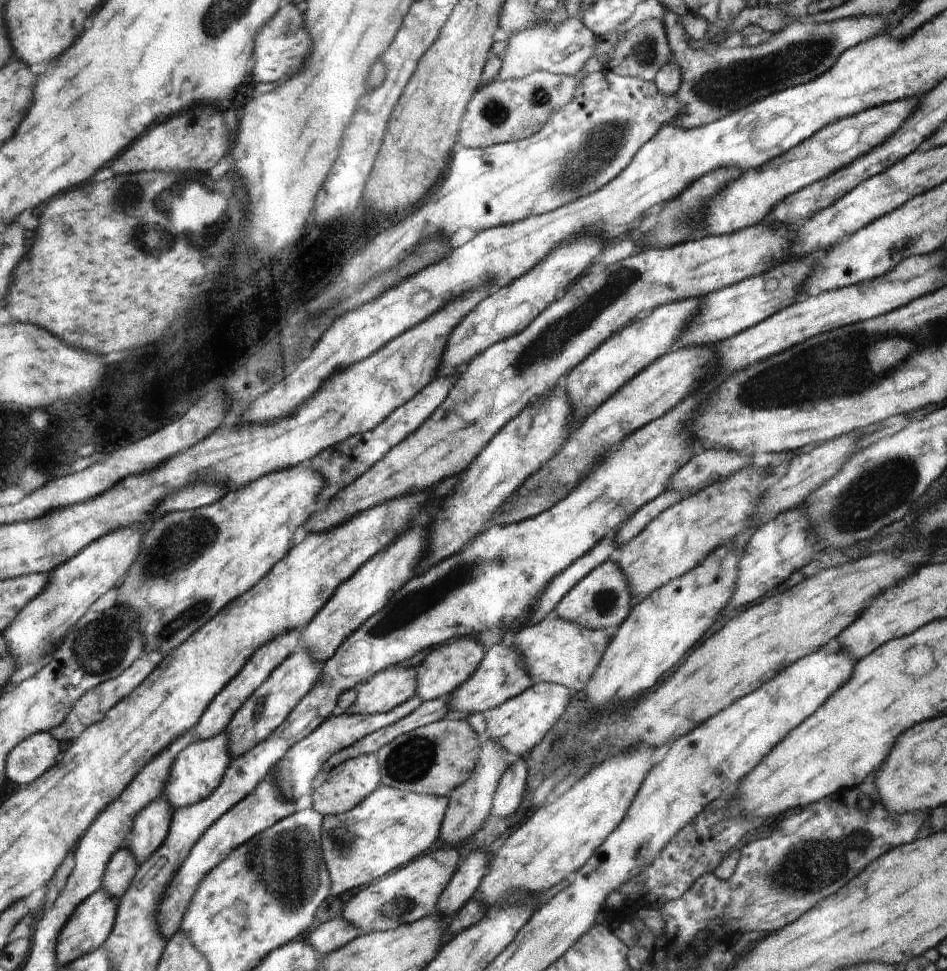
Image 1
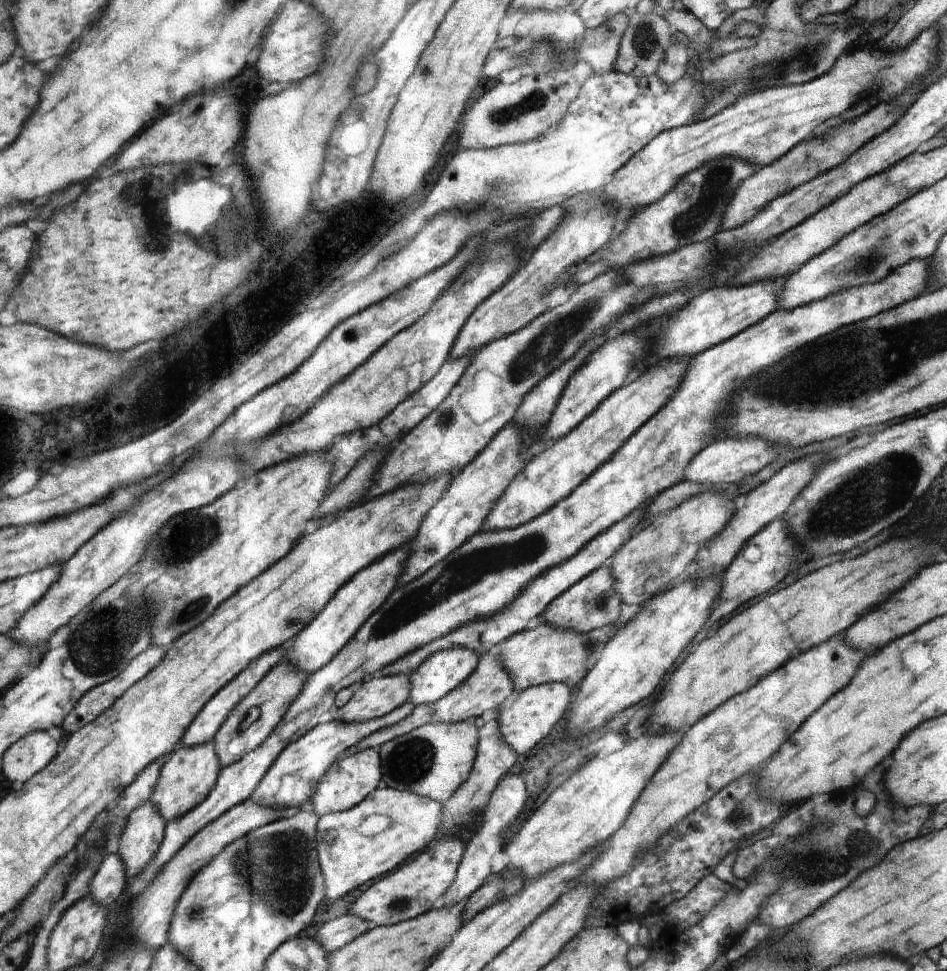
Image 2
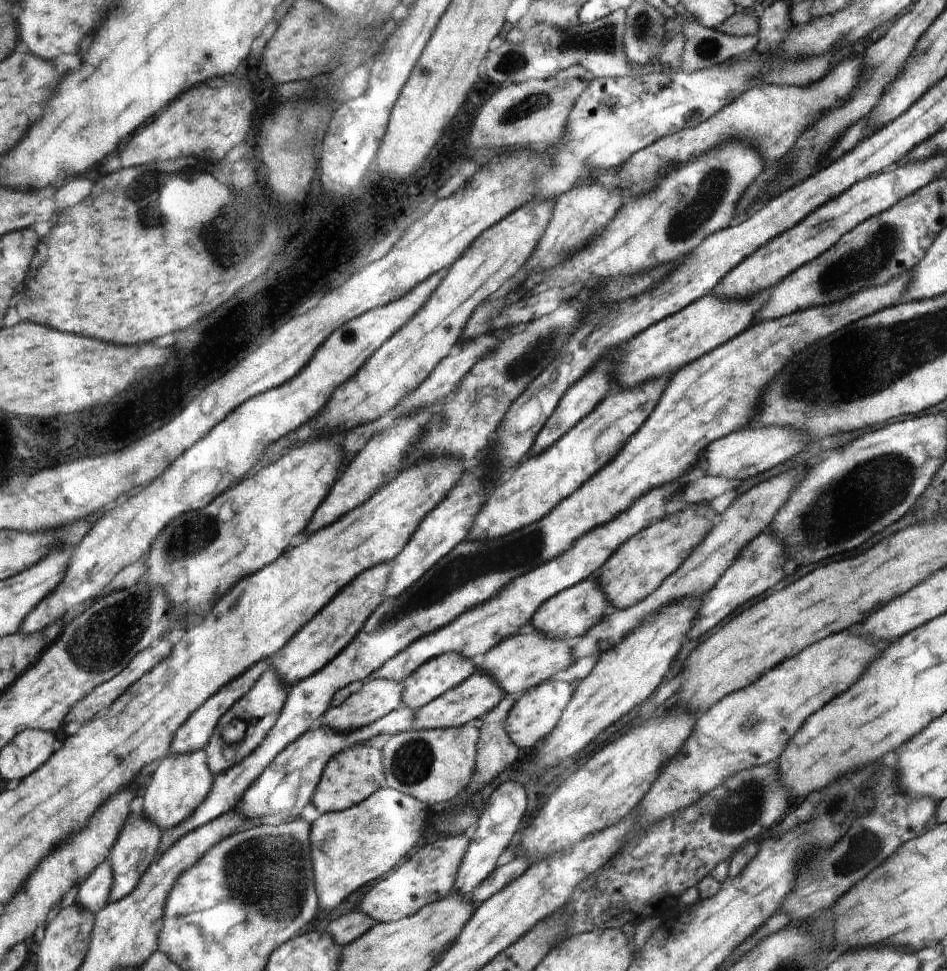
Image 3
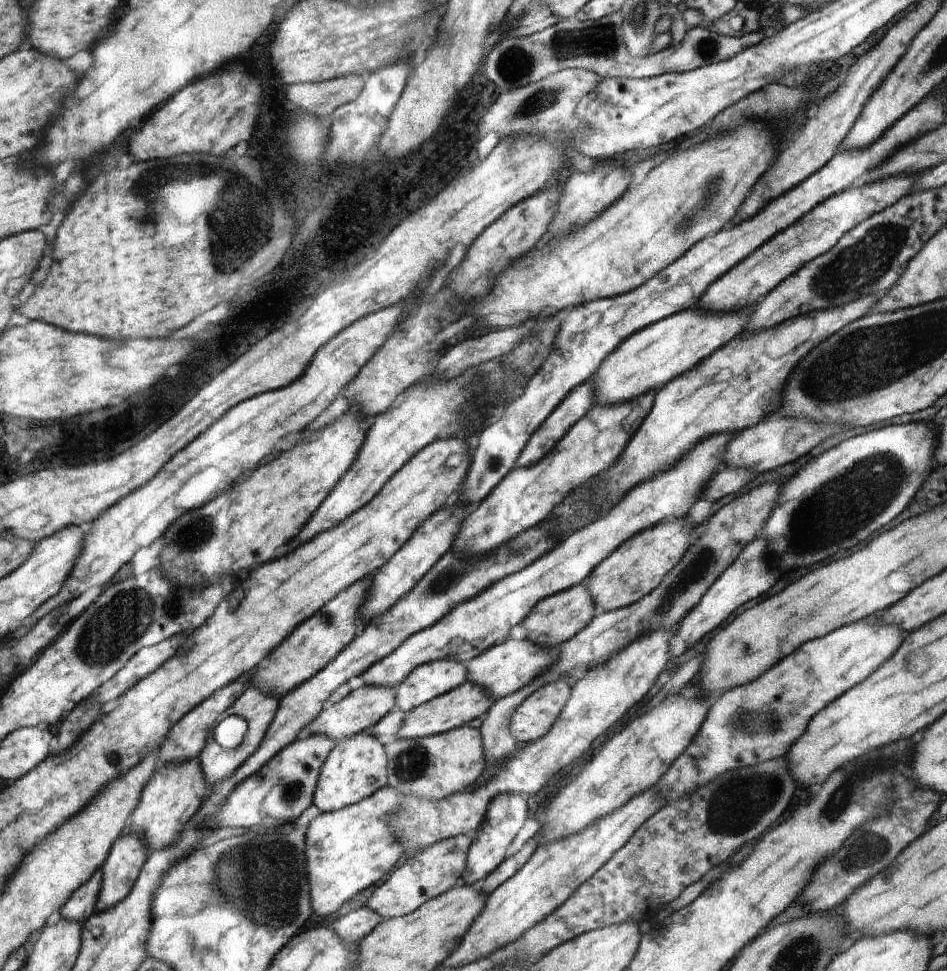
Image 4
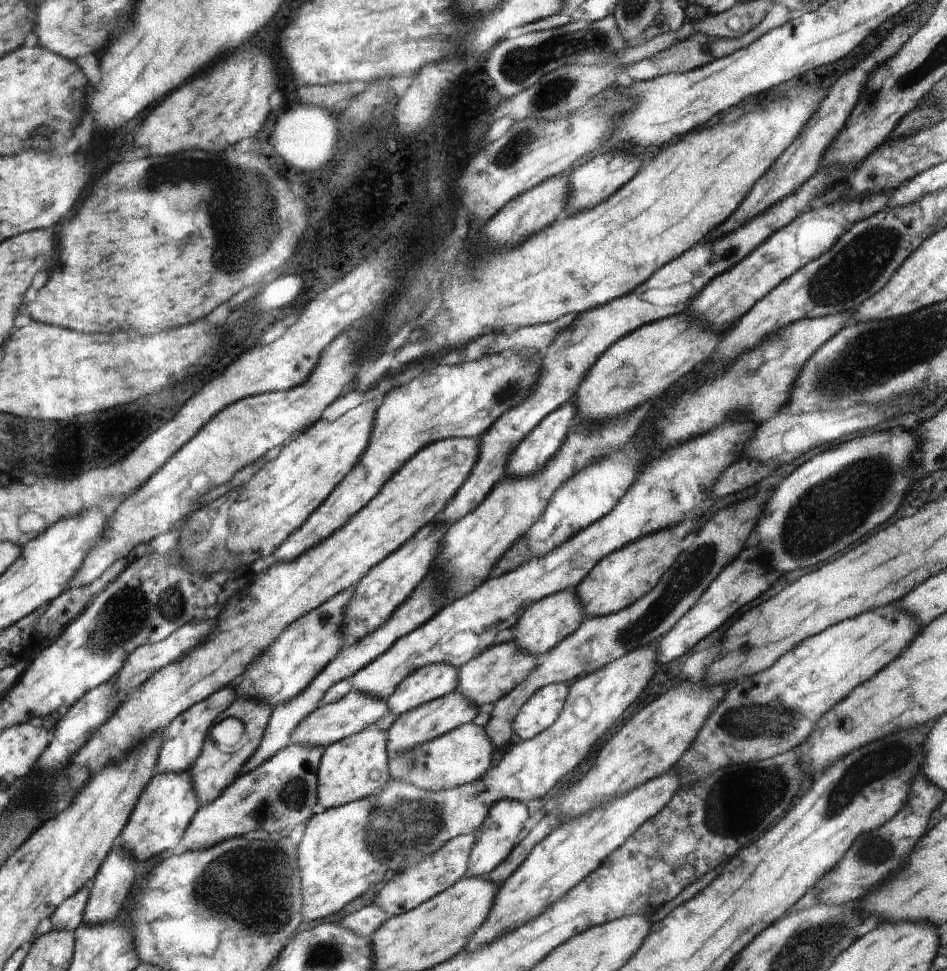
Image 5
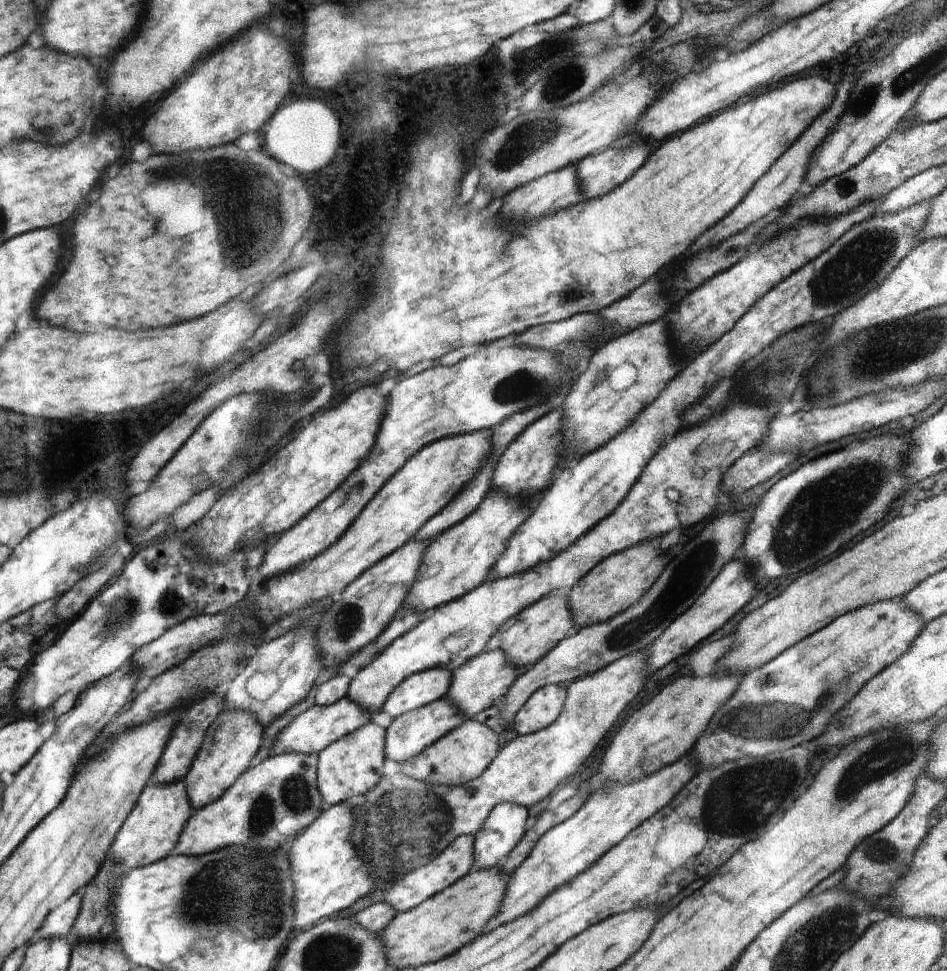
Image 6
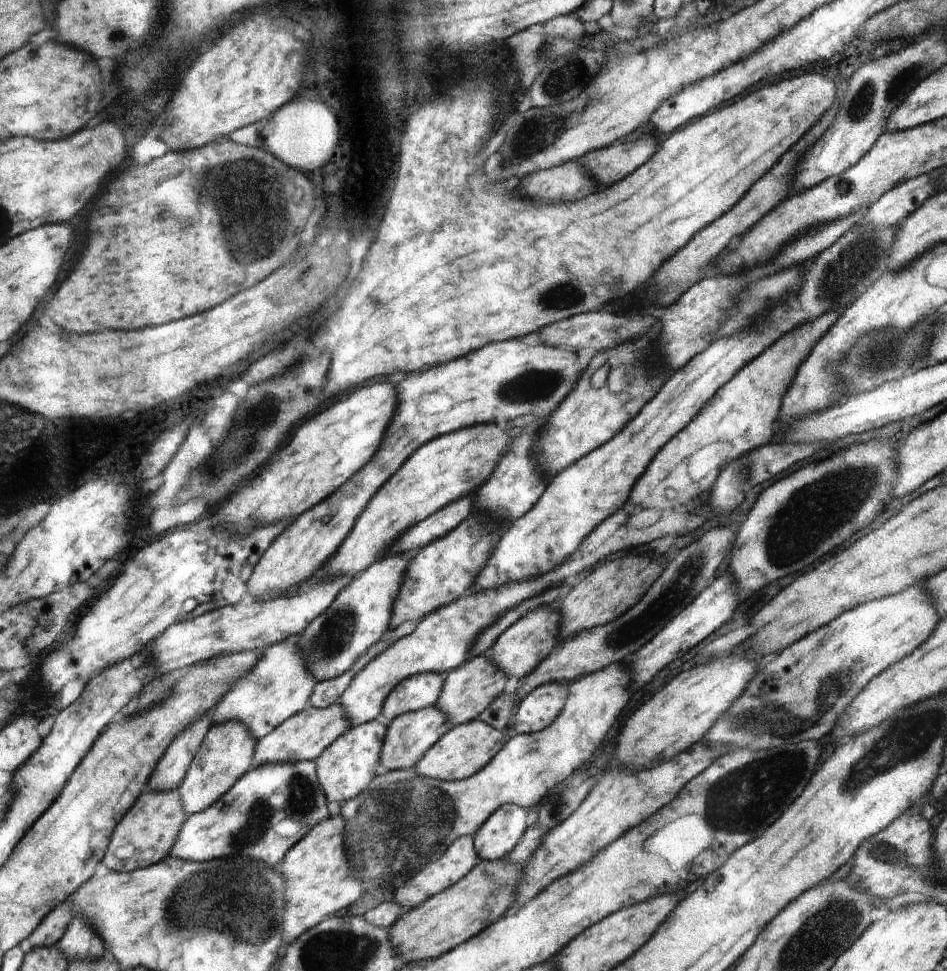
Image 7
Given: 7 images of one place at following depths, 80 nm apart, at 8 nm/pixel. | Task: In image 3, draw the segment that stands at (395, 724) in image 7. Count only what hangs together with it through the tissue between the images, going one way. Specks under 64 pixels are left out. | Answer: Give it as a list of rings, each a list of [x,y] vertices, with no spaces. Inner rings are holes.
[[[477,670],[462,684],[447,690],[442,696],[415,711],[416,717],[412,729],[445,729],[471,723],[490,713],[505,696],[505,690],[494,677]]]

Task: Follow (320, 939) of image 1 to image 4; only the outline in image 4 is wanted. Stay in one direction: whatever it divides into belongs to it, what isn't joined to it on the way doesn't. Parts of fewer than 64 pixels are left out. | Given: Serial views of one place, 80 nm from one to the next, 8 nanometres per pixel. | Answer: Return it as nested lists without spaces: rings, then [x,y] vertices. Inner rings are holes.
[[[364,906],[338,918],[331,926],[346,942],[358,944],[381,920],[381,916]]]

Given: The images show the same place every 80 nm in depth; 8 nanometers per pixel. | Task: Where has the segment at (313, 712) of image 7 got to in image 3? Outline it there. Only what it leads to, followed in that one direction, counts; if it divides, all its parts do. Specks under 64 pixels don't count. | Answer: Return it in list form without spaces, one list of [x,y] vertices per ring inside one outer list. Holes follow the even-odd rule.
[[[374,679],[364,680],[362,688],[352,693],[341,705],[330,707],[323,714],[322,727],[332,727],[337,731],[351,731],[371,725],[382,716],[399,709],[404,702],[404,680]]]

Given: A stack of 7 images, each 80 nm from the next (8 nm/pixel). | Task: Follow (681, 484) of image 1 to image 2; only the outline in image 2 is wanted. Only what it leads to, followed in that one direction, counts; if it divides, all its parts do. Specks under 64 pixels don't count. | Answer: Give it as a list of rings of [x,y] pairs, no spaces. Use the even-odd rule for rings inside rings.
[[[728,438],[716,439],[708,443],[688,464],[686,478],[684,480],[696,482],[696,484],[708,484],[724,486],[730,483],[738,484],[742,478],[762,470],[775,456],[783,450],[778,445],[770,444],[762,438]]]

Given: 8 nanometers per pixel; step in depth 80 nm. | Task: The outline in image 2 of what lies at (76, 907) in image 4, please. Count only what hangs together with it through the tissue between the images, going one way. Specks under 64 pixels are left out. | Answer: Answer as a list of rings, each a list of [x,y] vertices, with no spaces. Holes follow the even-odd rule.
[[[114,852],[108,856],[104,866],[100,868],[100,874],[92,882],[92,894],[96,900],[104,906],[112,906],[114,902],[120,900],[120,896],[127,890],[128,884],[128,866],[122,855]]]

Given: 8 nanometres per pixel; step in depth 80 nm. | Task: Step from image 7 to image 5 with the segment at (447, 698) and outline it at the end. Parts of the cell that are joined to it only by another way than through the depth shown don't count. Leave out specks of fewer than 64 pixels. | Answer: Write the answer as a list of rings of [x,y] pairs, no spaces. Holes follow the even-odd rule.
[[[512,640],[502,641],[501,644],[492,646],[486,652],[462,665],[460,682],[456,691],[460,691],[471,701],[480,706],[493,706],[496,701],[507,696],[516,685],[520,685],[537,668],[538,656],[525,653]]]

